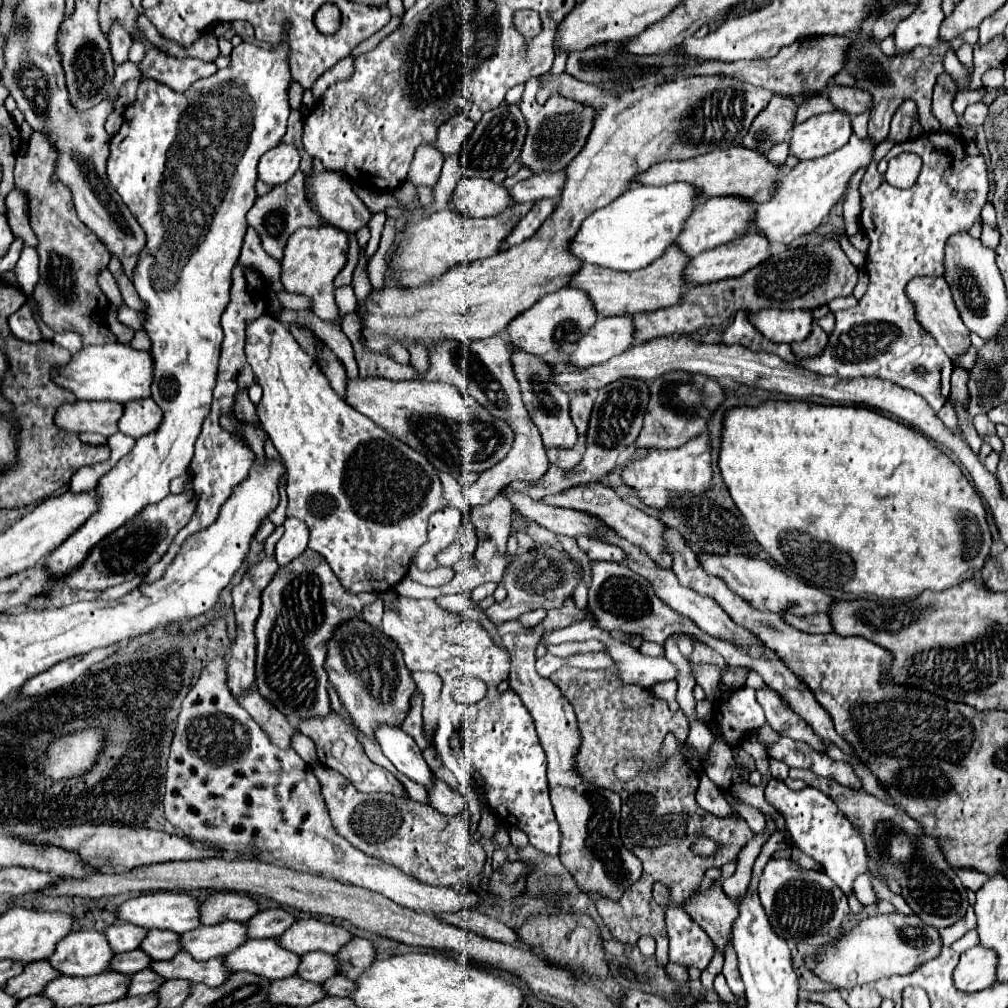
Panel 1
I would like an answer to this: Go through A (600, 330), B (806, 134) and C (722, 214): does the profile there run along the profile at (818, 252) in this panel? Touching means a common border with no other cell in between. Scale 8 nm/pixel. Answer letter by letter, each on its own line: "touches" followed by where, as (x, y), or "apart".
A: touches (634, 328)
B: apart
C: apart

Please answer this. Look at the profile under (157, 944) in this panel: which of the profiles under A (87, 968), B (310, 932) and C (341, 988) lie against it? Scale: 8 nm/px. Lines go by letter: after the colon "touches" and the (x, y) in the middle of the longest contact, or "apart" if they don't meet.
A: apart
B: apart
C: apart

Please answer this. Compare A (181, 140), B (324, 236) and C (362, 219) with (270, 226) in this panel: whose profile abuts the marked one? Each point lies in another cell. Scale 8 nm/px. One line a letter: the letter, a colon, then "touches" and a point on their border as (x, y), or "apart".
A: touches (249, 210)
B: touches (292, 234)
C: touches (319, 215)

